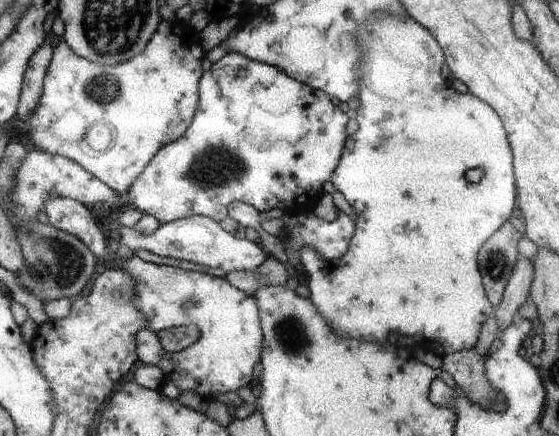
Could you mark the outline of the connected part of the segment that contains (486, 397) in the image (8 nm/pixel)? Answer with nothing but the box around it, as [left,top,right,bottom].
[442,349,504,411]

